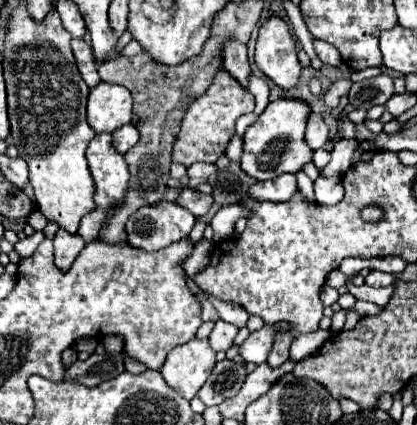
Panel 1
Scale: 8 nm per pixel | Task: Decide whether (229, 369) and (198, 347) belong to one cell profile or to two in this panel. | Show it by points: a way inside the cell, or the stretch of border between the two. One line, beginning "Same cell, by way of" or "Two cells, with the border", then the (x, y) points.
Two cells, with the border (198, 395), (201, 386), (205, 384), (217, 362)

